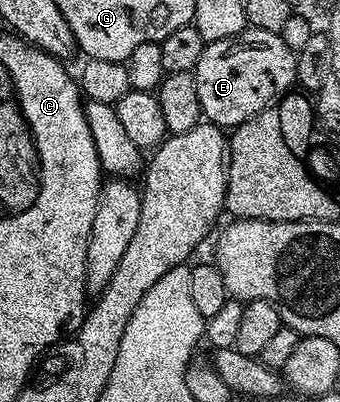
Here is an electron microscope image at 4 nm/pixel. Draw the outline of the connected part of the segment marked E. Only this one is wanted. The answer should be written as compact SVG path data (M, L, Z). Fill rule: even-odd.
M247 28L228 40L206 43L192 73L203 119L216 126L233 128L256 116L276 96L284 94L286 88L295 85L298 60L295 51L284 44L281 33Z

